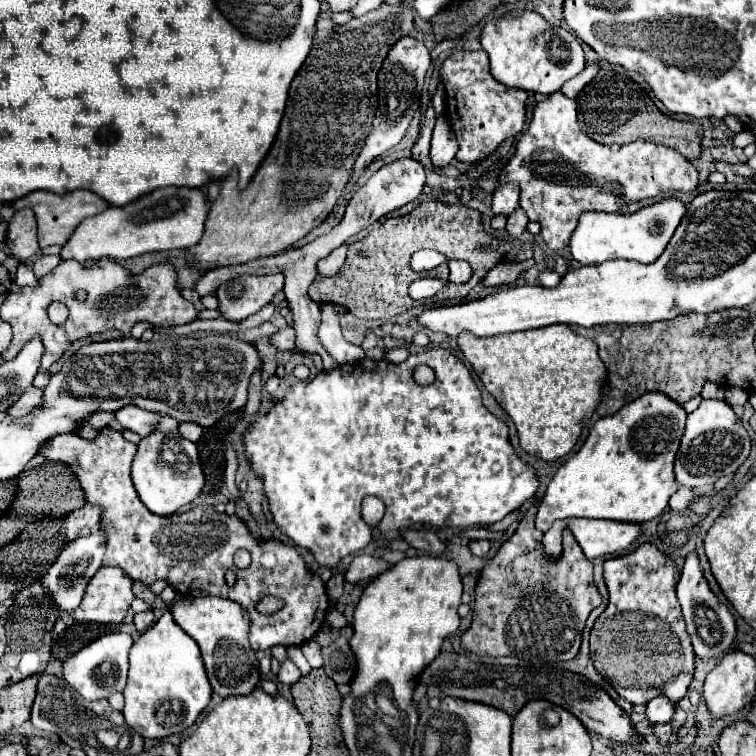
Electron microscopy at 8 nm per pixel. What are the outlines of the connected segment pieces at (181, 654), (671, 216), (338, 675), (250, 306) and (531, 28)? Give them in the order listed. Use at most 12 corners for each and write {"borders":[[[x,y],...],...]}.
{"borders":[[[172,611],[130,649],[124,721],[146,739],[210,703],[200,649]],[[686,205],[586,211],[570,239],[582,265],[654,263]],[[352,627],[320,631],[324,671],[336,683],[350,683],[358,669],[350,649]],[[238,275],[216,291],[222,317],[242,321],[282,291],[284,275]],[[534,11],[482,27],[492,77],[550,95],[584,71],[578,39]]]}

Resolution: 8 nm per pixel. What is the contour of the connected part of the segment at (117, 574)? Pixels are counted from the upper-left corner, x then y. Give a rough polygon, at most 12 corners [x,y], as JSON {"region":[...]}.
{"region":[[100,567],[72,611],[80,623],[122,623],[136,599],[124,569]]}

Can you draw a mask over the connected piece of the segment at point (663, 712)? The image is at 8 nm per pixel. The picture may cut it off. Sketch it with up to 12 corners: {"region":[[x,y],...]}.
{"region":[[664,695],[646,705],[646,719],[652,725],[668,723],[674,703]]}

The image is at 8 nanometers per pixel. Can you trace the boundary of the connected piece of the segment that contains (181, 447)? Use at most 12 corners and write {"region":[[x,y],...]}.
{"region":[[178,421],[138,443],[132,481],[156,515],[174,515],[204,489],[194,443]]}

